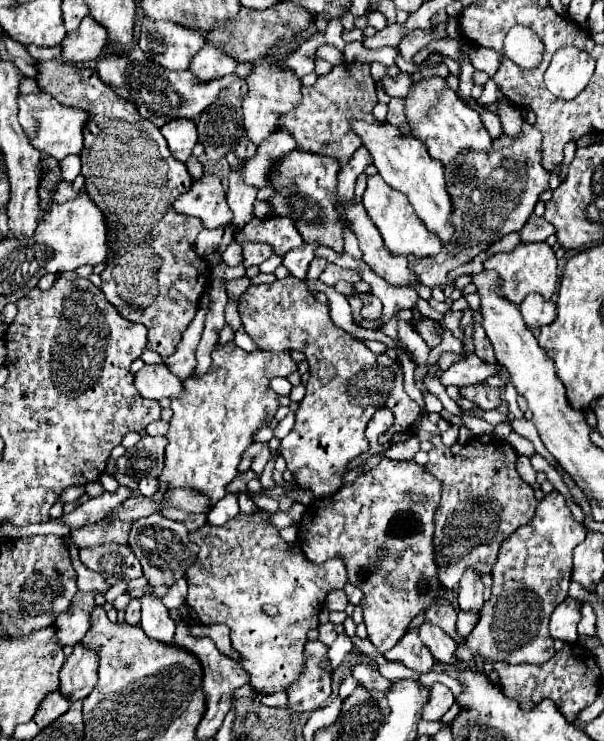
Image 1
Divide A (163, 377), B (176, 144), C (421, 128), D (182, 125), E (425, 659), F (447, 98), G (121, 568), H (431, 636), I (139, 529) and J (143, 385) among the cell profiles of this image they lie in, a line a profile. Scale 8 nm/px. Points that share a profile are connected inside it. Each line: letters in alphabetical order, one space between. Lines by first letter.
A J
B D
C F
E
G
H
I

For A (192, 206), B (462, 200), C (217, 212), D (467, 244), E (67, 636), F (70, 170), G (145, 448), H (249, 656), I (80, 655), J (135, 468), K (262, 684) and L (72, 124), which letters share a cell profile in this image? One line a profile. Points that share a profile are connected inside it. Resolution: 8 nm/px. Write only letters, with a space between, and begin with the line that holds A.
A C
B D
E
F
G J
H K
I
L

